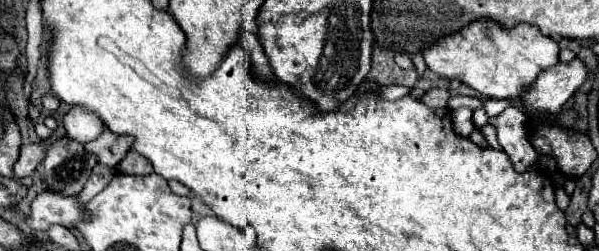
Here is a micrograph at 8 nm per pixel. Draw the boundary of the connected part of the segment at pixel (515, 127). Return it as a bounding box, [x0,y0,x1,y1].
[493,106,539,172]

